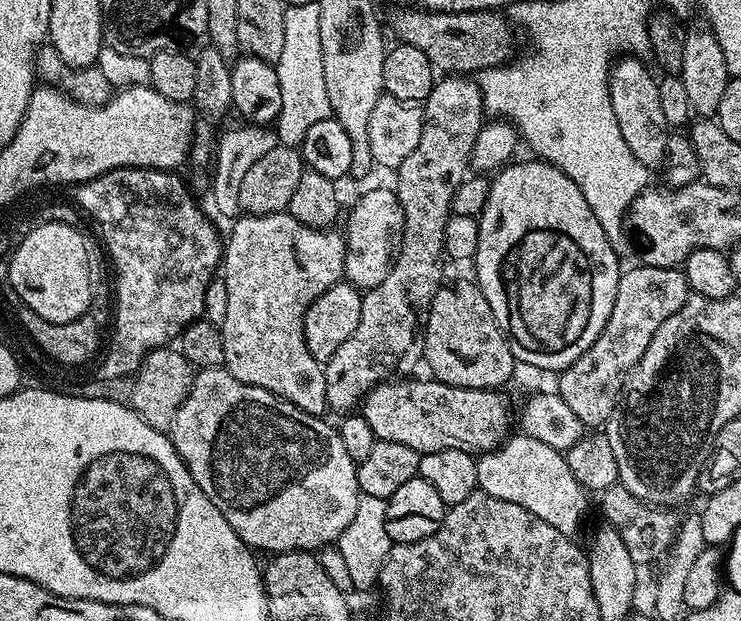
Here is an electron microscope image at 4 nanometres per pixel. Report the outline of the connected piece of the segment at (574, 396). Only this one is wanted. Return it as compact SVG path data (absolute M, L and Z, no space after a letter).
M641 263L639 267L632 268L629 272L628 269L621 271L618 294L614 298L614 310L610 310L610 318L602 334L594 338L594 346L590 346L586 354L582 354L568 368L559 373L559 396L564 399L566 406L570 406L570 410L574 410L574 414L578 414L578 418L586 426L607 425L625 395L628 377L638 366L642 354L646 354L646 346L650 346L650 340L654 338L654 334L658 334L658 328L662 326L662 322L666 322L670 314L678 314L678 310L682 310L682 306L688 301L690 289L679 267L659 268L645 263Z

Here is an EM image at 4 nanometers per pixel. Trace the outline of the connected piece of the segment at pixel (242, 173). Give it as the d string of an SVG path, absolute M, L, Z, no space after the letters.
M240 126L244 128L232 128L224 132L214 144L214 160L216 156L216 173L212 176L212 185L208 188L208 197L203 197L202 207L204 213L210 218L216 231L226 234L236 225L241 215L240 203L236 195L242 187L242 181L246 179L246 173L250 166L262 158L270 150L274 150L278 143L275 131L268 126Z

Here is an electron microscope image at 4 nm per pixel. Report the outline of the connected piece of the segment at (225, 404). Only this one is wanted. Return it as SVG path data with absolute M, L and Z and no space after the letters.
M221 366L206 368L195 373L190 394L186 394L182 406L176 412L176 417L172 419L170 439L178 450L182 462L186 462L194 482L198 482L202 494L206 494L206 498L210 498L210 502L214 502L214 506L218 506L218 510L222 510L222 518L226 518L226 522L230 522L230 526L238 534L238 538L242 538L242 542L249 548L253 550L261 548L262 551L268 552L267 554L312 552L337 543L343 531L353 521L361 495L356 477L357 461L350 458L350 453L346 451L339 431L333 425L331 428L326 421L327 419L319 416L306 414L298 406L286 402L281 396L270 394L270 390L262 390L258 386L238 382L238 378L231 376L227 368Z

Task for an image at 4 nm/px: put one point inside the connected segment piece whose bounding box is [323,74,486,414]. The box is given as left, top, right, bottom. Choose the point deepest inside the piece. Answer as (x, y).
(385, 345)

